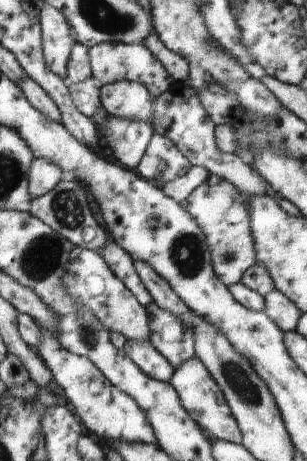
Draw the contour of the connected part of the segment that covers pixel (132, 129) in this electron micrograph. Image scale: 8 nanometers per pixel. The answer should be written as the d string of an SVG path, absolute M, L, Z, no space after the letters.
M107 116L104 136L114 156L126 168L136 168L155 133L150 121L131 121Z

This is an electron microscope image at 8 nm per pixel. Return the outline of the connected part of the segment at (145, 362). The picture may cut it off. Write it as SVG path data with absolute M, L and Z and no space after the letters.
M126 339L123 349L150 378L163 383L170 382L175 368L153 347L150 340L142 342Z

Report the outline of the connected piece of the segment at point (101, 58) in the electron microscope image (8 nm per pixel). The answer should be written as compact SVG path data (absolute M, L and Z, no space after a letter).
M100 43L89 49L91 72L101 84L112 83L116 80L142 83L150 90L153 98L166 92L176 85L164 65L153 55L146 45L136 43Z

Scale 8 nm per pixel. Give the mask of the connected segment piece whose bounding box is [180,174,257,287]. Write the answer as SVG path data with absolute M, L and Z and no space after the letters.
M209 174L206 180L180 204L205 234L207 242L205 249L210 251L216 276L227 287L241 282L242 275L257 262L249 206L246 204L245 196L242 196L231 182L215 174Z

